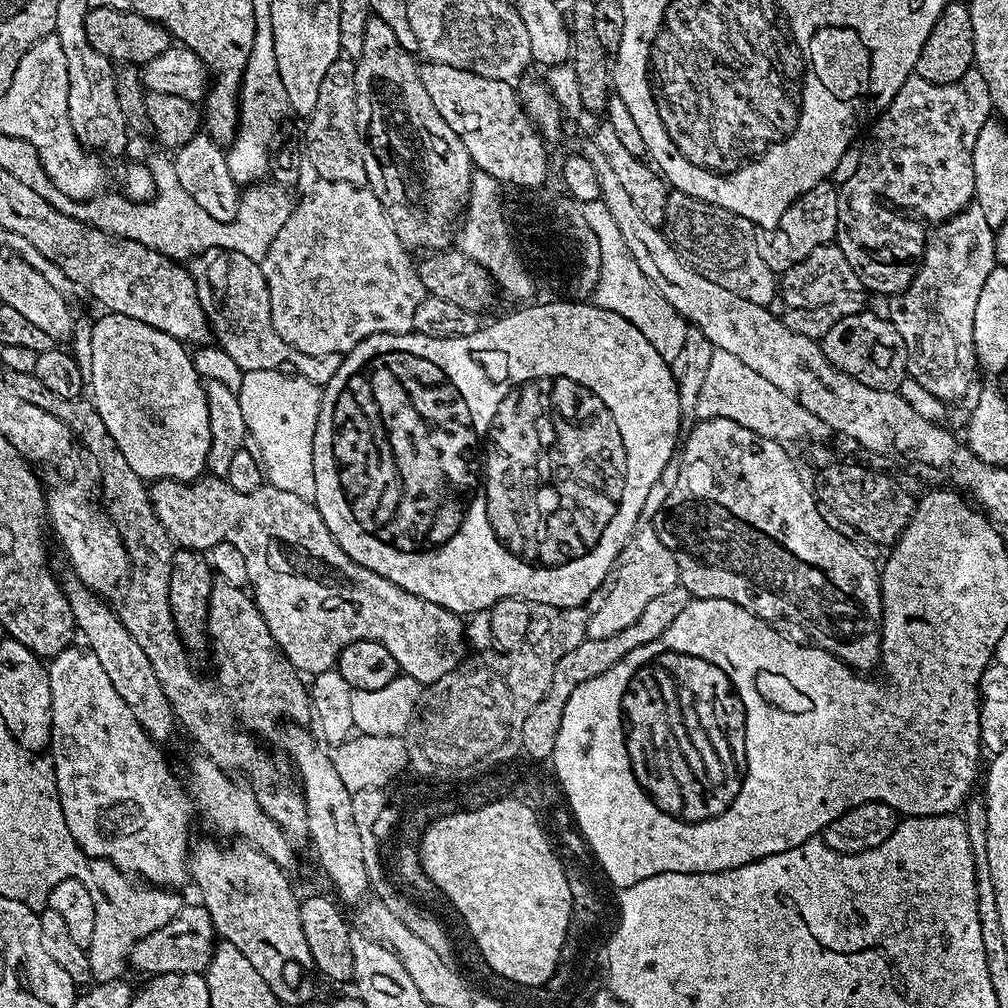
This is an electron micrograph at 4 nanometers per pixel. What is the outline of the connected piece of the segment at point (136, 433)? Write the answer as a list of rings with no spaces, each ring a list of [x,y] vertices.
[[[105,311],[104,317],[92,328],[92,337],[88,344],[92,347],[92,353],[86,360],[86,380],[90,385],[90,399],[102,422],[106,422],[106,430],[110,430],[110,438],[122,450],[122,458],[130,462],[130,470],[138,474],[145,482],[155,482],[157,480],[183,480],[185,482],[195,482],[205,475],[208,466],[208,455],[210,454],[210,410],[206,402],[206,384],[200,373],[193,364],[193,357],[189,349],[179,340],[175,340],[170,334],[162,330],[154,330],[154,326],[146,326],[146,322],[138,322],[138,318],[126,318],[126,314]]]

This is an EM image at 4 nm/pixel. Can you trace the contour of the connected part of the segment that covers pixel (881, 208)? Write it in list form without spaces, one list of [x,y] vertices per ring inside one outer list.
[[[973,70],[962,74],[962,78],[958,78],[958,82],[949,84],[926,82],[926,78],[913,74],[906,78],[906,82],[902,82],[898,94],[894,94],[894,98],[883,112],[871,121],[873,124],[872,129],[868,132],[868,141],[860,148],[858,170],[854,170],[854,175],[846,178],[846,182],[839,185],[838,188],[838,230],[834,241],[842,250],[846,262],[855,270],[857,277],[870,291],[881,292],[884,298],[891,298],[905,292],[920,268],[924,245],[930,235],[930,229],[935,225],[943,224],[951,216],[958,214],[973,203],[976,194],[974,190],[974,142],[978,142],[978,130],[982,130],[982,126],[986,126],[986,122],[993,112],[990,86],[986,86],[986,78],[982,78],[982,74],[978,71]]]

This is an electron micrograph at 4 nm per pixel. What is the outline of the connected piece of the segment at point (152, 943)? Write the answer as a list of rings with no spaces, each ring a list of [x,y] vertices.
[[[185,903],[178,910],[178,914],[174,914],[174,918],[170,918],[170,922],[162,926],[162,930],[154,930],[154,934],[146,934],[146,938],[142,938],[132,947],[130,964],[133,969],[136,967],[138,971],[148,976],[203,973],[212,960],[217,944],[216,930],[203,904]]]

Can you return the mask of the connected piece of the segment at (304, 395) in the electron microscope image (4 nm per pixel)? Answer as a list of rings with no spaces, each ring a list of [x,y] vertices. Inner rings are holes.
[[[279,368],[243,373],[238,391],[242,418],[246,418],[248,434],[258,442],[258,450],[262,450],[260,463],[267,483],[286,490],[286,494],[315,501],[318,490],[314,486],[314,430],[321,415],[322,388],[304,376],[284,374]]]

